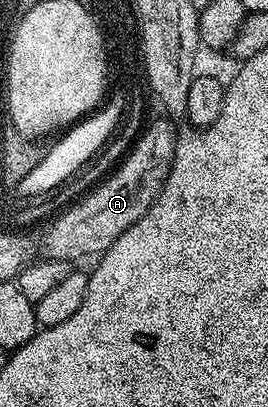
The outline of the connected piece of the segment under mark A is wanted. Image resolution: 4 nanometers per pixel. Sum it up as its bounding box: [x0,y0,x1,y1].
[40,117,176,264]

